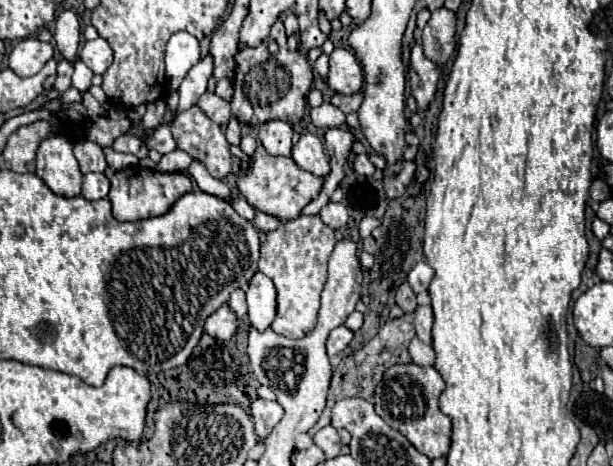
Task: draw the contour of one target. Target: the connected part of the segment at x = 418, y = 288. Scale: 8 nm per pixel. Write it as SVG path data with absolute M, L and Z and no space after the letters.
M418 262L418 264L410 270L410 274L408 274L408 284L412 286L412 290L414 290L416 294L426 292L428 286L430 286L432 276L434 276L434 270L432 270L426 262Z

